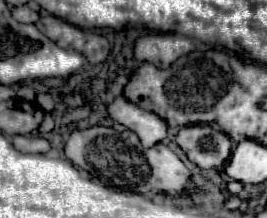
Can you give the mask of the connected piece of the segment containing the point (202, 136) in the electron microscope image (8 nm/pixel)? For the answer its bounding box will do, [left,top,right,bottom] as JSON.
[176,125,232,169]

